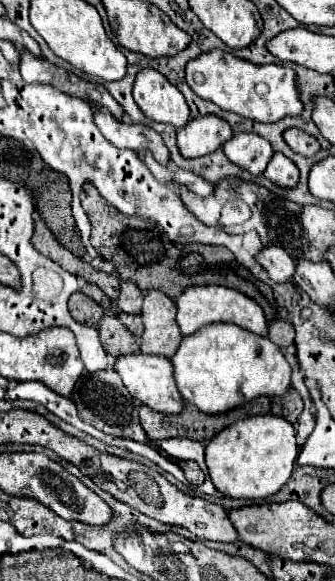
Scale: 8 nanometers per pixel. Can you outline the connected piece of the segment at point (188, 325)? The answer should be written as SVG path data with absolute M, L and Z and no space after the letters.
M193 285L193 287L187 287L175 303L177 303L177 325L183 335L191 335L197 329L201 329L203 325L209 325L213 321L233 323L251 333L267 335L267 319L263 315L263 309L251 297L247 297L235 289L221 287L221 285L201 285L201 287Z

